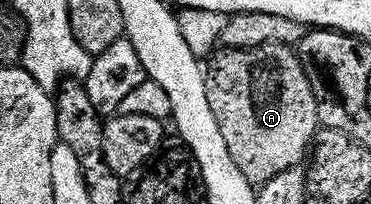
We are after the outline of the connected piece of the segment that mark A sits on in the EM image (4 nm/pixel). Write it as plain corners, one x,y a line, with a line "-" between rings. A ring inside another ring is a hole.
273,41
264,47
251,49
223,48
209,58
206,86
208,104
212,107
212,115
216,115
220,135
224,135
228,155
232,155
236,167
244,171
244,179
248,179
250,185
267,185
269,181
276,179
276,175
299,168
307,160
314,139
320,132
318,104
302,61
291,46
278,45

